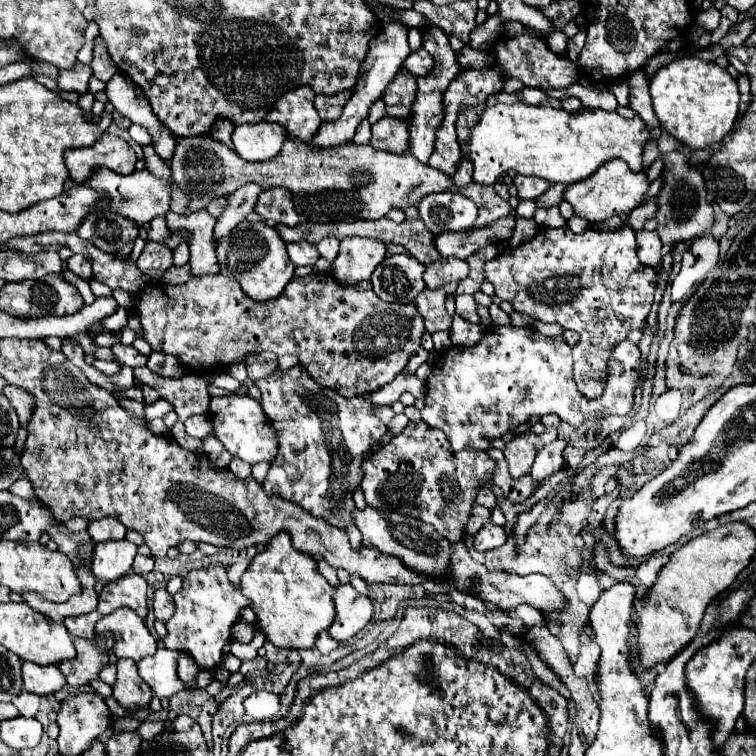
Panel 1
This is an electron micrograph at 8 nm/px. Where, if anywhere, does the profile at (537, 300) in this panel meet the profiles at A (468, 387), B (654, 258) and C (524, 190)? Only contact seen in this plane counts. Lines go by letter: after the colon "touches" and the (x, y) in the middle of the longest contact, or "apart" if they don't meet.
A: touches (576, 384)
B: touches (637, 255)
C: apart

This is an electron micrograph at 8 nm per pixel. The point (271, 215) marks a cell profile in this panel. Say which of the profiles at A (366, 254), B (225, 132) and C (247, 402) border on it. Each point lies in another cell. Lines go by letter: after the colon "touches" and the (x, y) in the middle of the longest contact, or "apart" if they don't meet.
A: apart
B: apart
C: apart

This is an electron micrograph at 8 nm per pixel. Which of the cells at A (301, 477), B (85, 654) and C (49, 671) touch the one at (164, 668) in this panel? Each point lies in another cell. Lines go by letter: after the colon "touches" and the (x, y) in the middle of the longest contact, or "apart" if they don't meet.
A: apart
B: apart
C: apart

